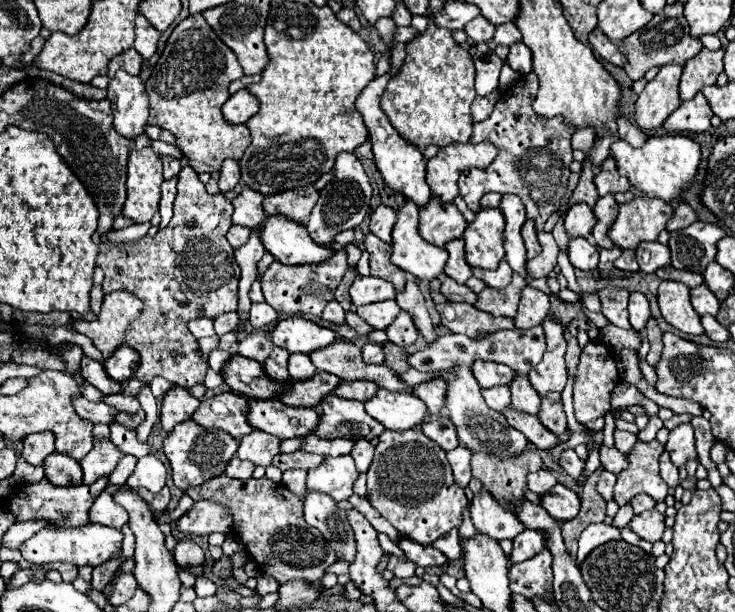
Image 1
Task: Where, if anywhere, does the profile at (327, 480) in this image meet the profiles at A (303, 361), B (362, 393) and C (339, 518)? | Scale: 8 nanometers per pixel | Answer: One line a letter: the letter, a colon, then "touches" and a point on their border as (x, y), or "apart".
A: apart
B: apart
C: touches (324, 493)

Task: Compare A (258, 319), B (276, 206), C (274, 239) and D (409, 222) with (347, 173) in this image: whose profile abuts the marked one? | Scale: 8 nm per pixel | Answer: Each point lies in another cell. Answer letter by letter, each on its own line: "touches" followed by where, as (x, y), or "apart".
A: apart
B: touches (313, 207)
C: touches (312, 240)
D: apart

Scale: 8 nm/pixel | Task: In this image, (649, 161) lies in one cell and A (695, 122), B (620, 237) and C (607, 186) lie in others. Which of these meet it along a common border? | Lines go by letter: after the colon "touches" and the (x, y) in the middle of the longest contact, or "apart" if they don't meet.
A: touches (680, 133)
B: touches (656, 197)
C: touches (619, 173)

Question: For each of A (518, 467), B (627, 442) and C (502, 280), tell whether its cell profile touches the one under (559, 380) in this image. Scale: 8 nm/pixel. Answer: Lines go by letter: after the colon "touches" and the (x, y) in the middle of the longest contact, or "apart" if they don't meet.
A: apart
B: apart
C: apart

